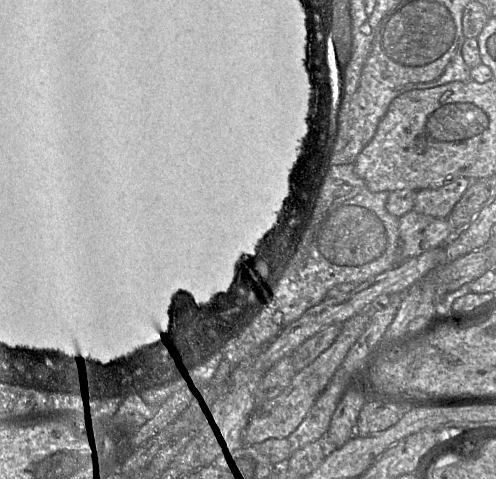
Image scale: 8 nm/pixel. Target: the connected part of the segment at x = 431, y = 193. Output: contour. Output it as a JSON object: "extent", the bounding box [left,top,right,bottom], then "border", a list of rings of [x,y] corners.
{"extent":[413,177,470,218],"border":[[[459,177],[437,189],[419,190],[413,210],[434,218],[448,218],[470,183],[468,178]]]}

